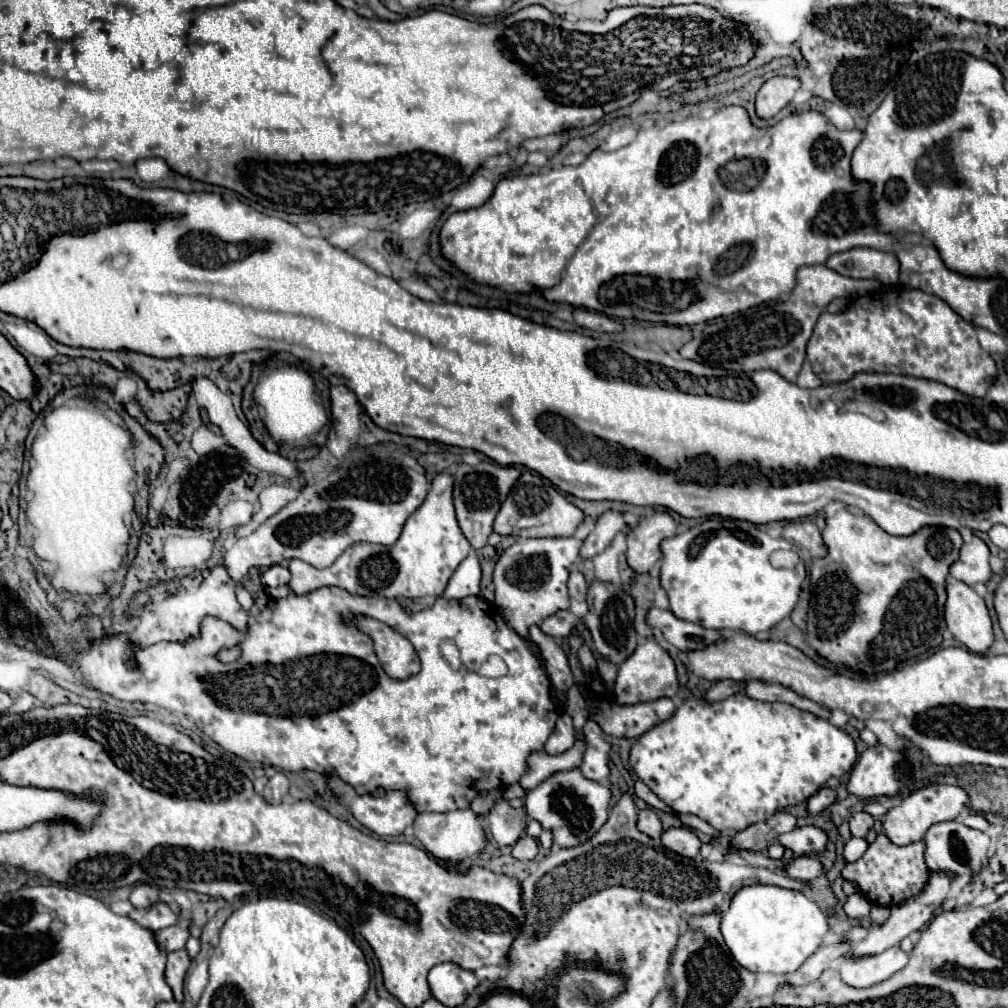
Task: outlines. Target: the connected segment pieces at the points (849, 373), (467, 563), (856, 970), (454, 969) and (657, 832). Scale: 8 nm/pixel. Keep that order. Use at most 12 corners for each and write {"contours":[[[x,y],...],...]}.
{"contours":[[[889,289],[823,313],[823,383],[897,373],[985,397],[975,327],[943,299]],[[464,559],[443,593],[447,599],[479,596],[481,566]],[[901,947],[875,957],[845,957],[841,979],[871,987],[907,965]],[[435,965],[431,995],[447,1007],[461,1005],[479,985],[473,971]],[[653,809],[639,811],[637,829],[653,841],[661,837],[661,821]]]}

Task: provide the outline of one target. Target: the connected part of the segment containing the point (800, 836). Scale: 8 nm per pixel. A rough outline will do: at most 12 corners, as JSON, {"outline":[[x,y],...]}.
{"outline":[[815,825],[795,827],[779,841],[795,855],[819,855],[829,837]]}

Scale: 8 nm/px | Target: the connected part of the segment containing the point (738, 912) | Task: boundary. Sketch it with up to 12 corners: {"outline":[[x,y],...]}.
{"outline":[[743,887],[721,919],[751,973],[797,971],[827,915],[801,891]]}

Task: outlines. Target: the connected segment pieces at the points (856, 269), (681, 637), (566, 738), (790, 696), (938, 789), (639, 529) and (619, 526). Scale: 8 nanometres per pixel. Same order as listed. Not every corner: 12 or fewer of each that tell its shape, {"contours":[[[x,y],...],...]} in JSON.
{"contours":[[[857,247],[825,265],[841,275],[899,281],[899,259],[889,251]],[[651,607],[647,625],[679,651],[705,649],[713,629]],[[567,713],[557,719],[545,753],[561,755],[575,743]],[[747,681],[745,693],[757,701],[781,701],[831,719],[831,711],[779,683]],[[931,783],[883,815],[895,845],[921,841],[967,807],[957,785]],[[655,513],[627,533],[627,563],[649,573],[659,543],[677,535],[669,513]],[[605,511],[583,541],[581,557],[601,553],[627,529],[619,511]]]}

